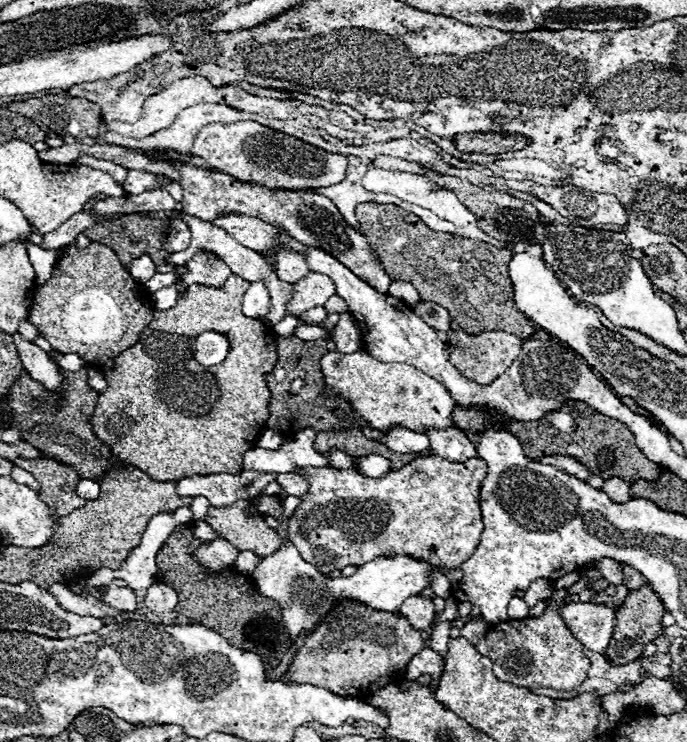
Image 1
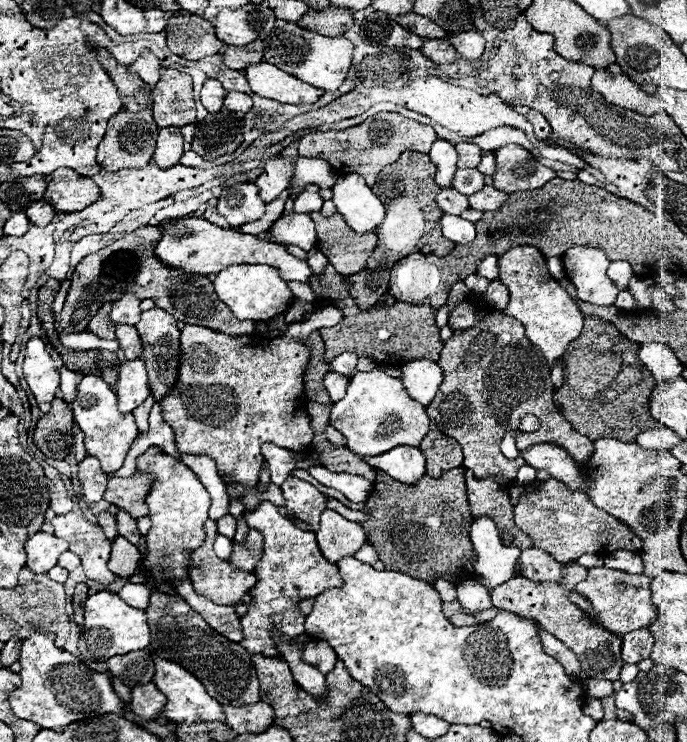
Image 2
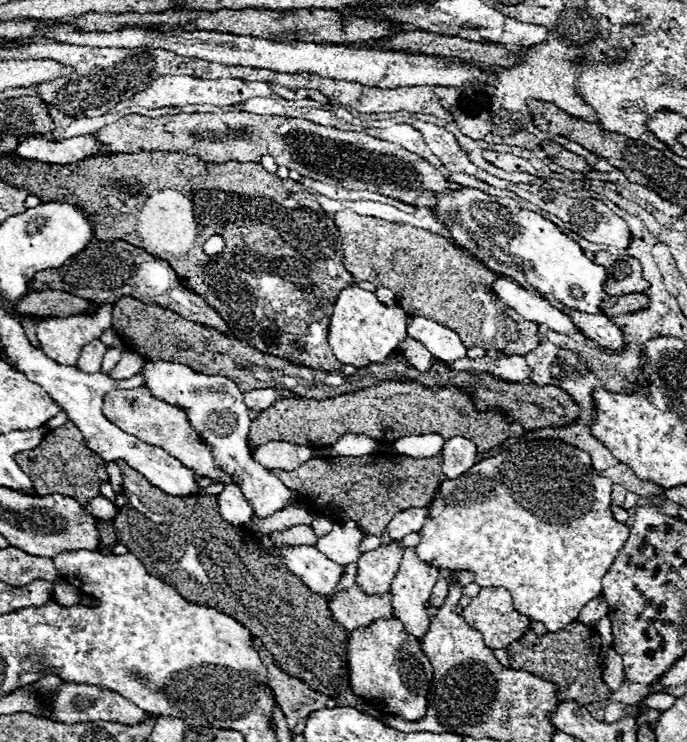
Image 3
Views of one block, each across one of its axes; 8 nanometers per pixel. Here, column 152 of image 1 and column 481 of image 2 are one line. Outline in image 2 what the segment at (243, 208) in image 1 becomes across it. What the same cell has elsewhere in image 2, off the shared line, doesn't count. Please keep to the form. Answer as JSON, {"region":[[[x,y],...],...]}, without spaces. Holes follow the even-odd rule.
{"region":[[[460,142],[456,144],[456,150],[458,150],[458,168],[476,168],[480,164],[482,158],[480,146],[472,142]]]}

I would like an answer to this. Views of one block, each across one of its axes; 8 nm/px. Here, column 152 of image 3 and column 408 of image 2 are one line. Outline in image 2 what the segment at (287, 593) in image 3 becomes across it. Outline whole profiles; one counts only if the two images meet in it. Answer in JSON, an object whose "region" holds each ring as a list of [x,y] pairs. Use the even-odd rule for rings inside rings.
{"region":[[[454,468],[440,478],[424,476],[414,486],[402,484],[392,480],[388,474],[378,472],[364,510],[370,512],[370,518],[362,522],[362,526],[368,532],[368,540],[376,548],[380,560],[386,564],[386,570],[396,570],[428,584],[436,584],[440,578],[450,584],[460,584],[472,578],[468,574],[474,572],[476,554],[468,532],[472,516],[466,500],[464,468]]]}

